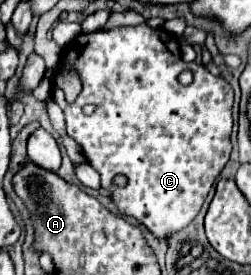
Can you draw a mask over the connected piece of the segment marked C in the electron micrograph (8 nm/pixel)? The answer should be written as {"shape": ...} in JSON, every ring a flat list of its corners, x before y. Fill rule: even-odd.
{"shape":[[140,23,140,25,134,25,134,27,116,27,116,29,110,29,110,31,98,29,98,31,92,31,92,33,86,33,86,35,82,33,82,35,78,35,78,37,74,39,74,43,72,43,70,47,68,47,68,49,64,51,64,55,62,55,62,65,60,65,60,69,62,69,62,71,74,69,74,71,78,73,80,81,82,81,82,91,80,91,76,103,74,103,74,105,68,105,68,103,64,101,64,91,62,91,60,87,54,87,54,89,52,89,52,99,54,99,54,101,62,107,62,111,64,111,68,135,82,147,82,153,84,153,86,161,100,173,102,187,110,191,110,199,112,199,112,203,118,207,118,211,120,211,122,215,134,217,136,221,140,221,140,223,142,223,154,237,158,237,158,239,166,239,168,235,174,235,174,233,178,233,178,231,186,229,186,227,190,225,190,221,198,215,198,211,200,211,200,207,202,207,202,203,204,203,204,199,206,199,206,195,208,195,212,183,216,181,216,177,220,175,220,171,224,169,224,165,226,165,228,159,230,159,230,151,232,151,232,143,230,143,230,133,232,133,232,103,234,103,234,91,232,91,232,87,226,83,224,77,212,75,204,65,198,65,198,63,194,63,194,61,192,61,192,63,186,63,186,61,182,59,182,53,180,53,180,39,178,39,176,35,172,35,172,33,164,31,164,29,152,29,152,27,148,27,146,23],[70,51,78,51,78,57,74,59,74,57,70,55],[184,69,190,69,190,71,194,73,194,81,192,81,190,85,186,85,186,87,178,83,178,75,180,75],[88,103,92,103,92,105,98,107,90,117,84,115,82,109,80,109,80,107,84,107,84,105,88,105],[118,173,124,173,124,175,128,177,128,185,126,185,124,189,118,189,118,187,112,185,112,177,118,175]]}

